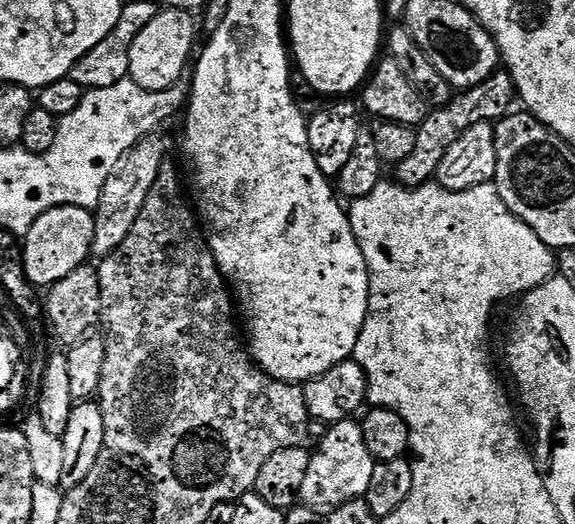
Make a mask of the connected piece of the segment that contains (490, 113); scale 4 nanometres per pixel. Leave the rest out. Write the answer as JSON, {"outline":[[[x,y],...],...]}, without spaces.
{"outline":[[[497,72],[490,75],[482,84],[478,84],[469,90],[461,90],[449,100],[445,106],[440,106],[436,111],[425,113],[424,121],[416,130],[414,140],[414,152],[406,156],[406,160],[395,163],[395,181],[407,188],[415,188],[433,181],[438,164],[442,162],[442,156],[450,152],[450,144],[458,140],[458,136],[466,128],[474,128],[474,124],[500,121],[513,109],[512,101],[517,101],[516,85],[506,72]]]}

